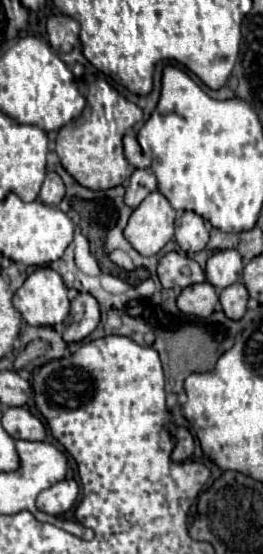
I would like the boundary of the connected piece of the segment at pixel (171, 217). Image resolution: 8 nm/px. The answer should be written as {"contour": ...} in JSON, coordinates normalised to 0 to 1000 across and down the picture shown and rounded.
{"contour":[[[578,345],[494,388],[479,435],[532,460],[593,460],[662,428],[669,381],[608,345]]]}

